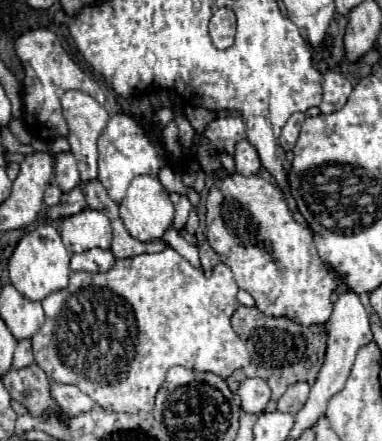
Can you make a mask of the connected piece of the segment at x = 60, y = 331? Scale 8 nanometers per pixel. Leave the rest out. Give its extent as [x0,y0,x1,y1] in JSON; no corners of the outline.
[32,247,252,413]

